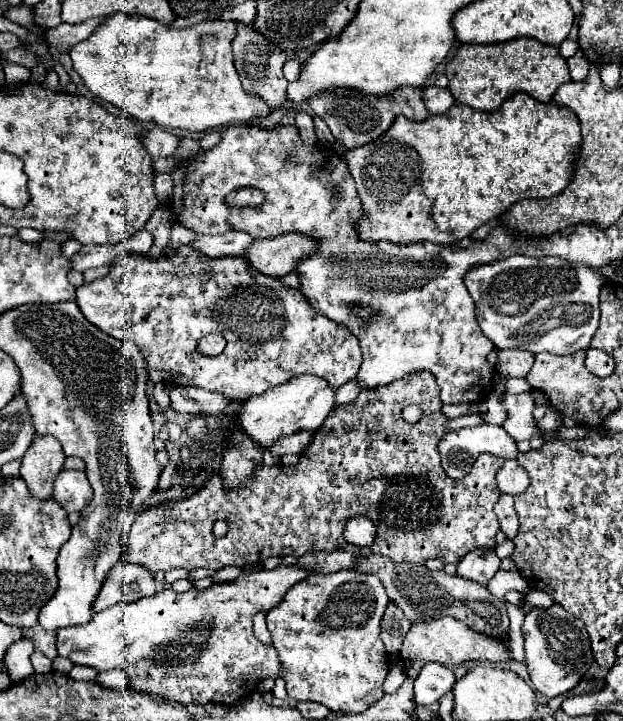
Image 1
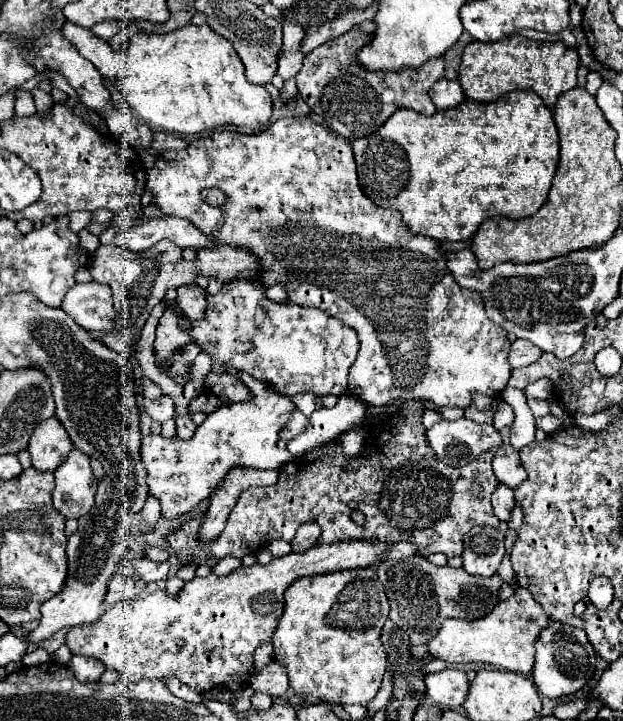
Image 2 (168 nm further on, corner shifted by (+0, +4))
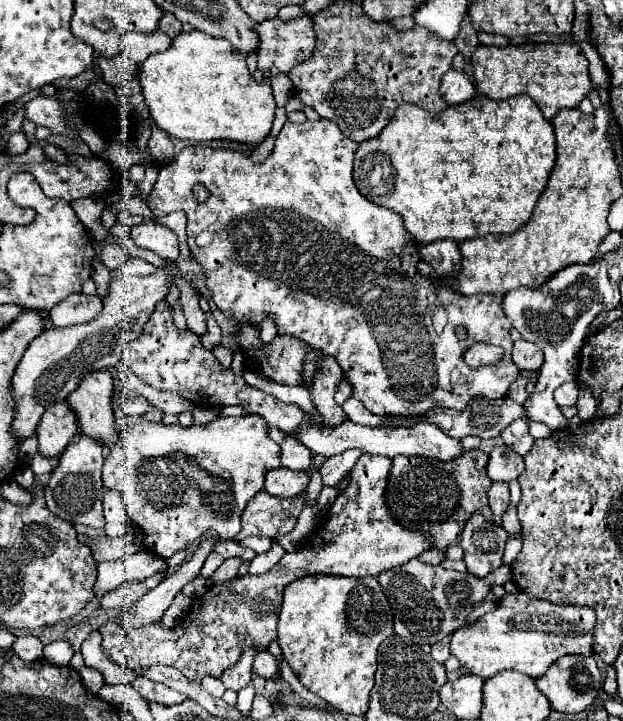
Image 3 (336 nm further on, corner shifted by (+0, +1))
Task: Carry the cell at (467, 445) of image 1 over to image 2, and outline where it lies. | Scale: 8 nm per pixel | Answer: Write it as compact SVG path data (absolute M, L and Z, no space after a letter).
M460 418L456 422L436 422L426 430L426 442L444 464L464 466L478 454L496 450L502 444L502 438L492 426Z

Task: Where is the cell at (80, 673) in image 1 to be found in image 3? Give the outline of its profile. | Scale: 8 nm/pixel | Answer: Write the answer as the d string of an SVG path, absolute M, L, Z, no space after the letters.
M82 667L78 669L78 675L82 679L82 683L92 691L92 693L98 693L102 687L104 687L104 677L102 673L98 673L94 667Z

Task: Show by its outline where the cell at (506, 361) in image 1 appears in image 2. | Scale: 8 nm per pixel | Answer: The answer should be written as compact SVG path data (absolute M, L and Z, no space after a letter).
M514 340L508 360L510 360L512 368L522 368L522 366L534 364L540 356L542 356L542 350L538 346L534 346L532 342L528 342L528 340Z

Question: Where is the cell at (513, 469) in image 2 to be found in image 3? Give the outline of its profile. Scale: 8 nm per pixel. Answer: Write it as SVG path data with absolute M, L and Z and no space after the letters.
M500 445L490 451L490 461L488 461L488 477L492 481L502 481L510 483L518 479L524 471L524 459L522 455L514 453L510 447Z

